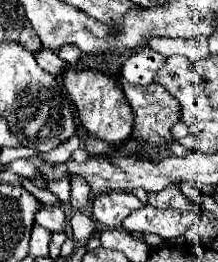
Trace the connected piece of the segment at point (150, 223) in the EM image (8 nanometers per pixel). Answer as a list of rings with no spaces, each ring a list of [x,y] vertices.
[[[193,201],[189,211],[159,211],[159,207],[145,205],[139,211],[133,211],[123,221],[125,231],[145,231],[161,235],[163,239],[175,239],[185,235],[185,231],[201,219],[201,203]]]

